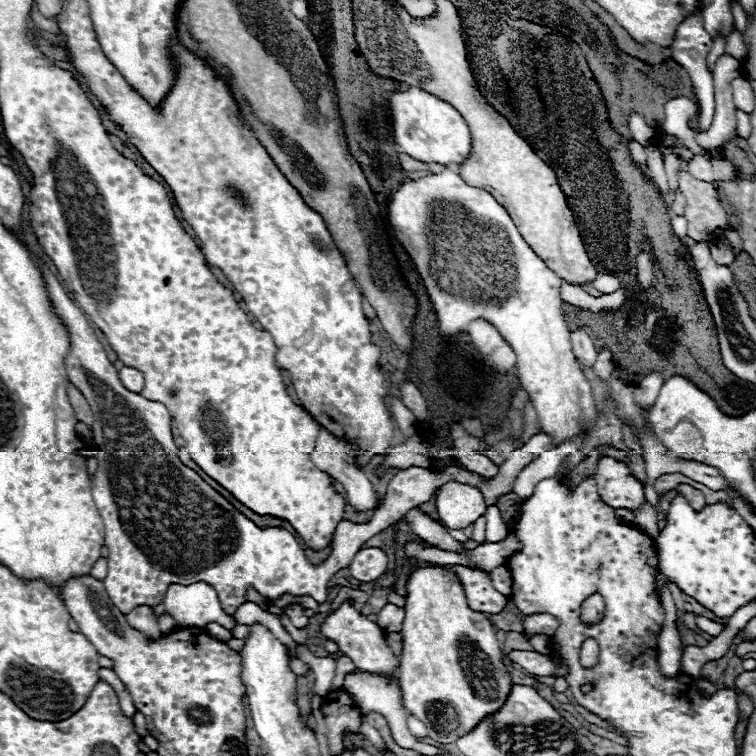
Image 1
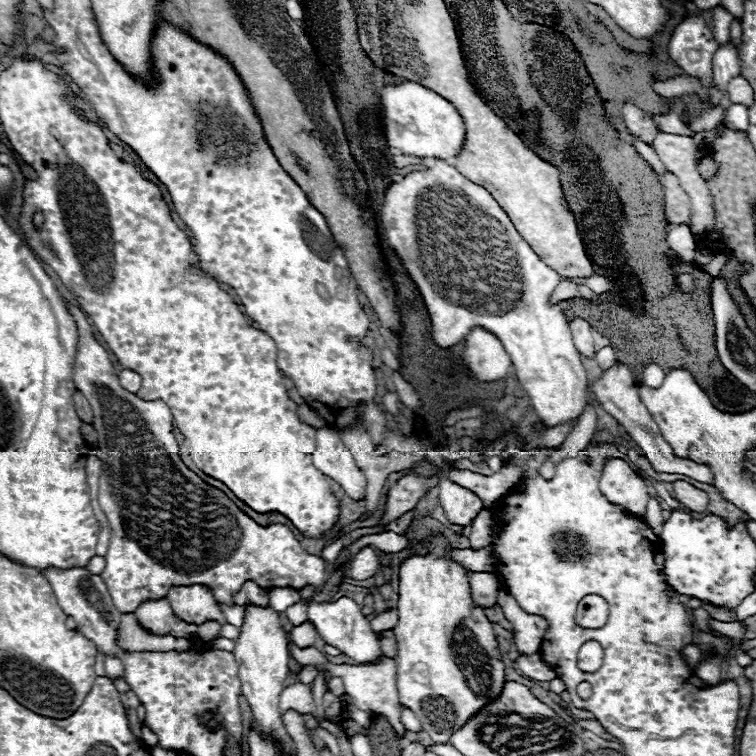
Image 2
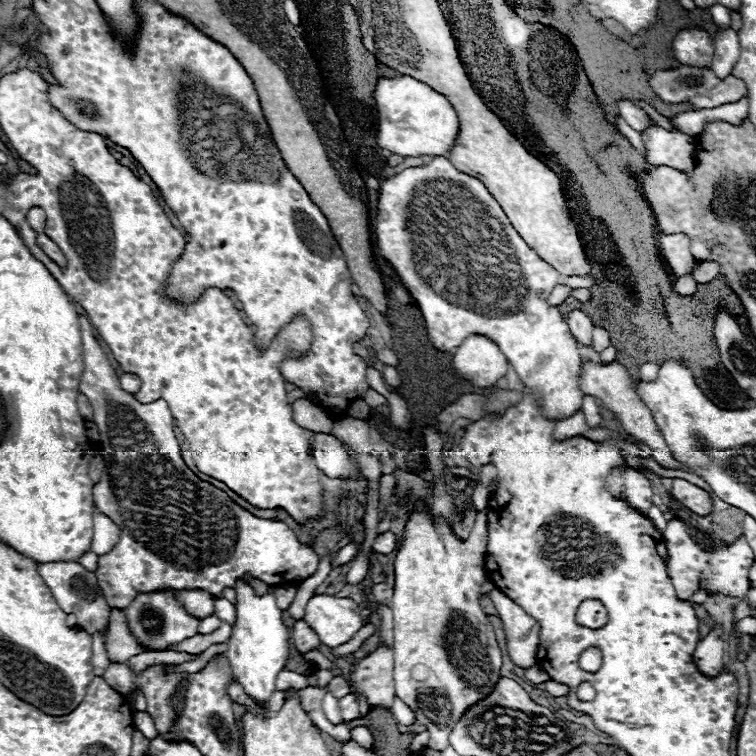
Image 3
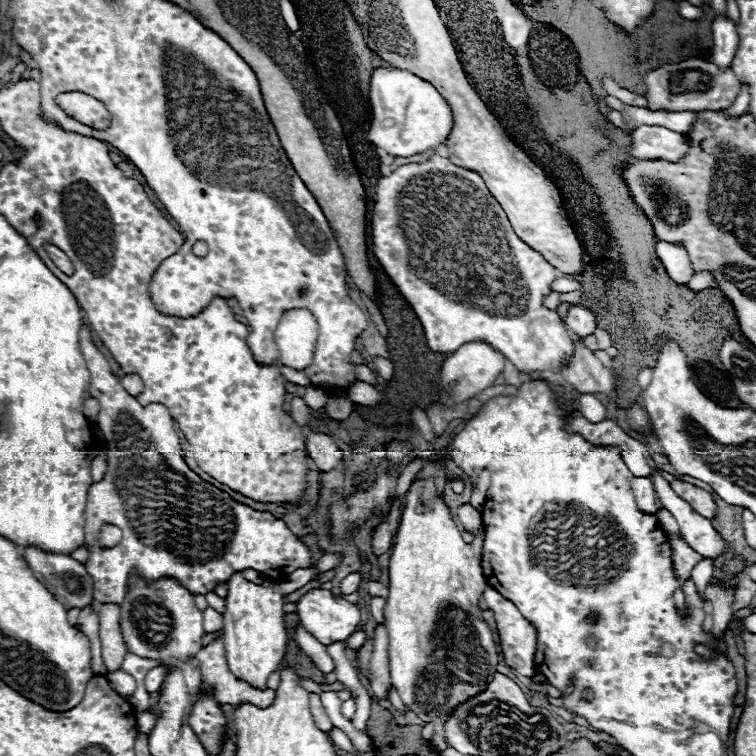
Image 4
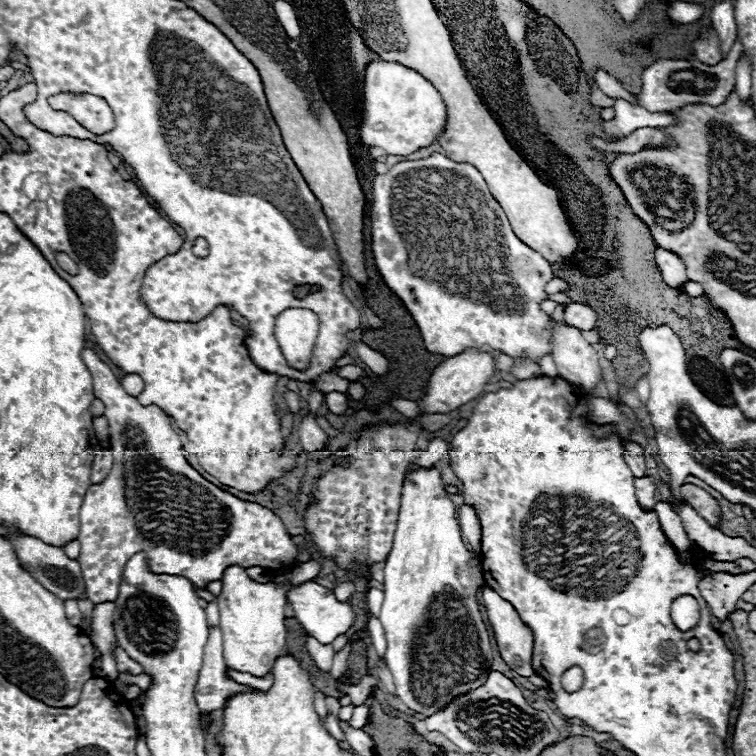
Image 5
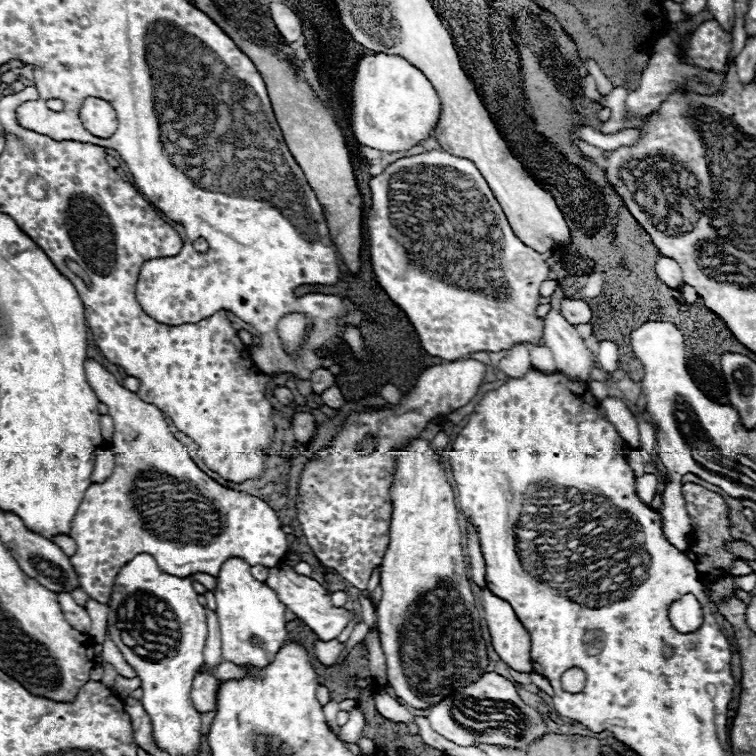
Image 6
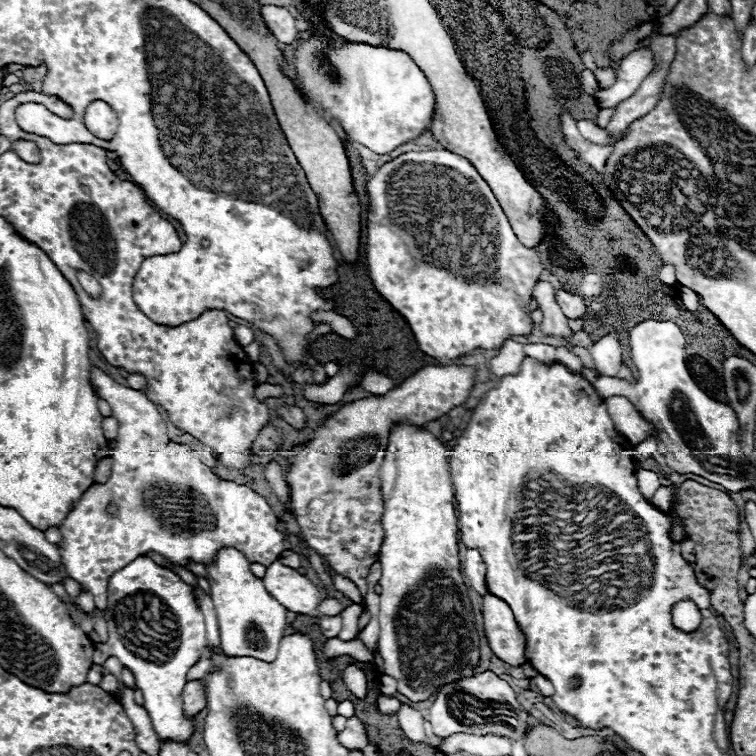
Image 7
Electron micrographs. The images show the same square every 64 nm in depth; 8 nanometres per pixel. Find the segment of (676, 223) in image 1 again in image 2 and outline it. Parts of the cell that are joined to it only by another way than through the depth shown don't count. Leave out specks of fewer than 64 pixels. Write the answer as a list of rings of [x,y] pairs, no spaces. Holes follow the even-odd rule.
[[[678,226],[678,228],[672,228],[666,236],[666,244],[668,248],[672,250],[674,258],[680,262],[680,264],[686,264],[686,262],[694,262],[694,248],[696,248],[696,240],[694,236],[690,234],[688,226]]]

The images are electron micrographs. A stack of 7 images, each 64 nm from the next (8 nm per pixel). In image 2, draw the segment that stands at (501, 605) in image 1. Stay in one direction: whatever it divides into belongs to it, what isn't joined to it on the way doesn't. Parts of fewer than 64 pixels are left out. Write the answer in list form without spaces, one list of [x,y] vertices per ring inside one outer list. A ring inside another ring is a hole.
[[[472,572],[470,574],[470,588],[472,600],[476,606],[494,606],[496,604],[496,578],[490,572]]]

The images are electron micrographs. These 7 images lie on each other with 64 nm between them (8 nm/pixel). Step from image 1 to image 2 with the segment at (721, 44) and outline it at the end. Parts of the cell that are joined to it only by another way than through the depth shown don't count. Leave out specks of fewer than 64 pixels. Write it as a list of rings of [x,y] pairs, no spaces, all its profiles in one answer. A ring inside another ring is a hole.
[[[722,6],[712,8],[710,14],[712,14],[712,20],[714,20],[714,28],[712,28],[712,30],[714,30],[714,34],[716,34],[718,44],[728,42],[728,36],[730,36],[730,22],[734,20],[734,16],[732,16],[726,8],[722,8]]]

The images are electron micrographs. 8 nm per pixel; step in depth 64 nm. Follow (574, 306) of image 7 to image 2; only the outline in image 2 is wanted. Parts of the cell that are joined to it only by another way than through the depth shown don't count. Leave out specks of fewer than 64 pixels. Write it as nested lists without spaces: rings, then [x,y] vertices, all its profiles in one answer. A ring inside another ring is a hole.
[[[574,318],[570,322],[570,330],[572,330],[572,338],[574,338],[574,344],[576,344],[578,352],[586,354],[586,356],[592,356],[594,354],[592,326],[586,320],[582,320],[582,318]]]

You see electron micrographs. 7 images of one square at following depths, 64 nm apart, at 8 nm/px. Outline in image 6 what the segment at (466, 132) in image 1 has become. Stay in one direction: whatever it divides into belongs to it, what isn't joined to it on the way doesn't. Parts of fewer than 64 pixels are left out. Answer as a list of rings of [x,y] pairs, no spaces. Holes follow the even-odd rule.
[[[362,52],[346,96],[346,116],[354,138],[362,146],[380,152],[398,152],[420,144],[434,132],[440,116],[440,98],[428,78],[406,58],[384,52]]]

